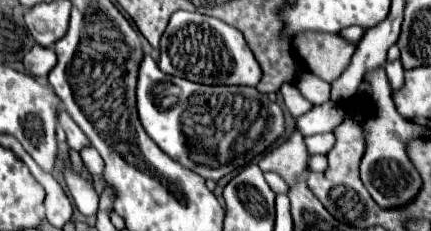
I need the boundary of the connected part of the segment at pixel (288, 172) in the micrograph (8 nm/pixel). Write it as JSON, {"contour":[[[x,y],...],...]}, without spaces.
{"contour":[[[295,127],[291,131],[291,135],[271,147],[261,159],[259,159],[259,167],[261,171],[275,171],[277,175],[281,175],[289,185],[293,185],[299,175],[301,175],[301,167],[303,167],[303,175],[307,175],[309,171],[309,151],[305,151],[305,141],[301,143],[301,131]]]}

